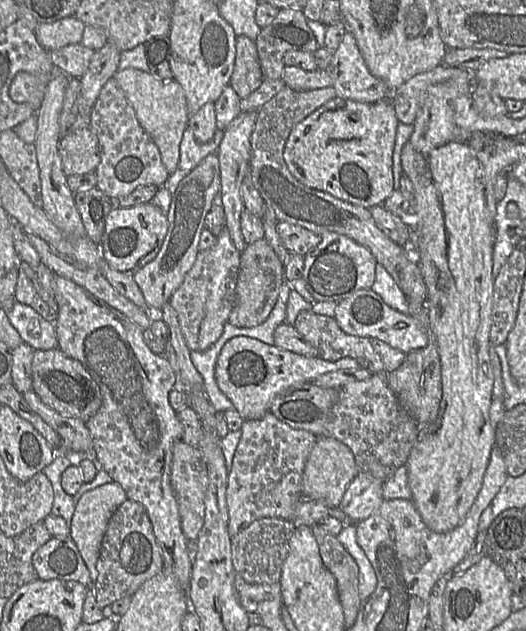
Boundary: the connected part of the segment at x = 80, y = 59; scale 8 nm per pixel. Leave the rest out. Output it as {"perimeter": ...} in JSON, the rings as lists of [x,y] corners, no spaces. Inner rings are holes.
{"perimeter":[[[77,43],[61,47],[49,53],[55,69],[69,78],[80,79],[86,72],[95,51]]]}

